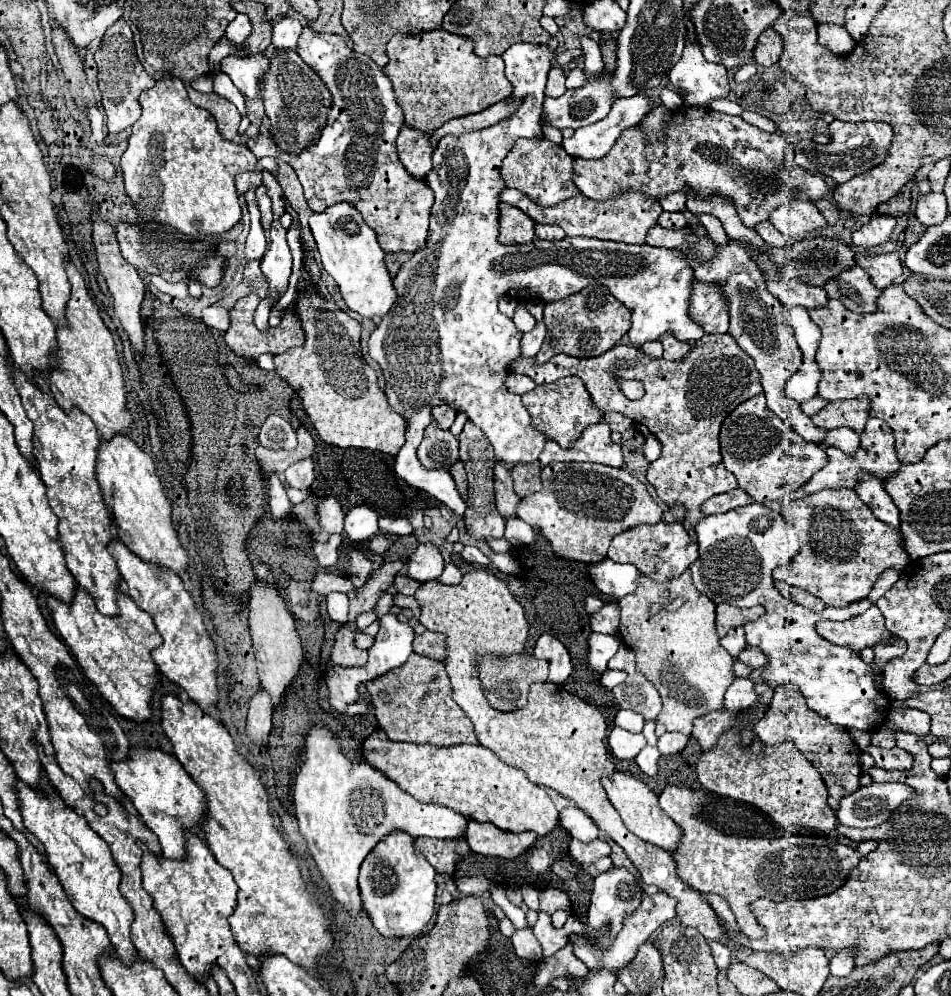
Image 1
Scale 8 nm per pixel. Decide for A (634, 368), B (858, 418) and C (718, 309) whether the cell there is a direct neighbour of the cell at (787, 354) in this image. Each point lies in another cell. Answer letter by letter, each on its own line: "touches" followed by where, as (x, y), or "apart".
A: touches (750, 357)
B: touches (818, 426)
C: touches (722, 295)

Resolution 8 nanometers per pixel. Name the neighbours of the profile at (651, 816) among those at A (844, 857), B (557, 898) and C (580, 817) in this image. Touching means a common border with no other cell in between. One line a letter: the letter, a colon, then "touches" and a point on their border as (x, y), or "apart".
A: touches (674, 821)
B: apart
C: apart

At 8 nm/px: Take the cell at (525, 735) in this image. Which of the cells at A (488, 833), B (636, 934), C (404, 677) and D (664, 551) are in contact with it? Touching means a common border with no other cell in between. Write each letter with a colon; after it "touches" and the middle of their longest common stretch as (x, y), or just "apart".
A: apart
B: touches (670, 897)
C: touches (458, 703)
D: apart

